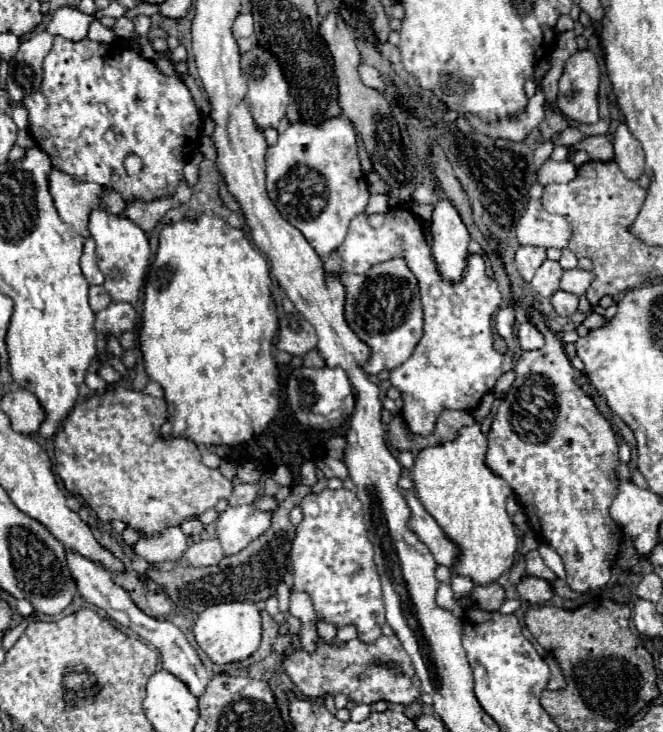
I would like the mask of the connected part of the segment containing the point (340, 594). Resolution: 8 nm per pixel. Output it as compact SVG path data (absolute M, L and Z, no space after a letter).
M322 490L302 500L304 518L296 528L290 558L294 562L294 590L308 592L314 602L316 616L336 628L354 624L362 642L374 642L384 622L384 598L374 566L372 542L362 522L362 504L354 492Z

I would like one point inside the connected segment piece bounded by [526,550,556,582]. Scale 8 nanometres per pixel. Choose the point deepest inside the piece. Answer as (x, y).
(535, 566)

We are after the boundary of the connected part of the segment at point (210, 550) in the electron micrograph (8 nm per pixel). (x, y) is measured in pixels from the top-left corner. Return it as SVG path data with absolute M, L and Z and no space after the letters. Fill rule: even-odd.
M202 540L192 544L186 550L184 558L190 566L212 566L212 564L218 564L224 558L224 554L220 550L218 540Z

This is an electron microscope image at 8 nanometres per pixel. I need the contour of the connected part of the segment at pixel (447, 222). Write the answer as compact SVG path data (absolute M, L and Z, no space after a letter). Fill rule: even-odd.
M442 198L436 202L430 230L432 256L440 274L450 282L460 282L468 260L470 234L450 200Z

